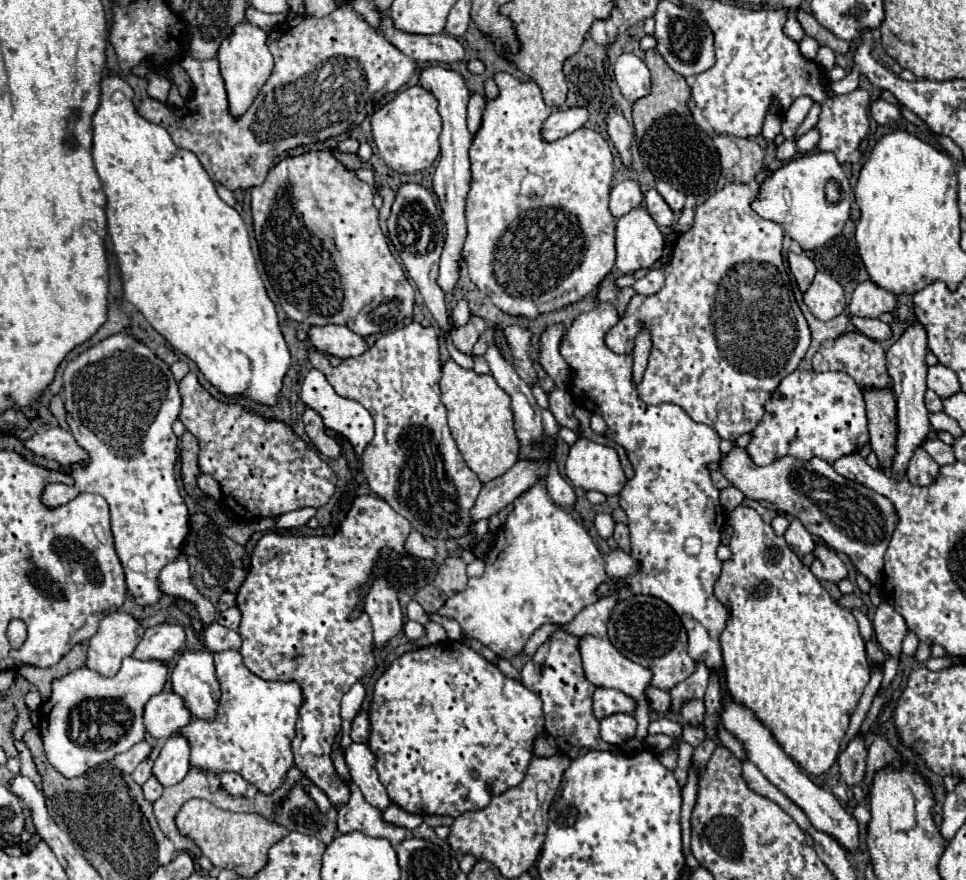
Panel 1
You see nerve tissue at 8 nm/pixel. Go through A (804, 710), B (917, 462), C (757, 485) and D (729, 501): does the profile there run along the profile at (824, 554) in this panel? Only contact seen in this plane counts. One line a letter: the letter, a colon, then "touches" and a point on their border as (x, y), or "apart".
A: touches (814, 575)
B: apart
C: touches (828, 546)
D: apart

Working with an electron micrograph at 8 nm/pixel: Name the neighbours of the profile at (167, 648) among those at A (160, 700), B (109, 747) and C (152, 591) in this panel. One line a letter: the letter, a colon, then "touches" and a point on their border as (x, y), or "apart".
A: apart
B: touches (151, 658)
C: apart

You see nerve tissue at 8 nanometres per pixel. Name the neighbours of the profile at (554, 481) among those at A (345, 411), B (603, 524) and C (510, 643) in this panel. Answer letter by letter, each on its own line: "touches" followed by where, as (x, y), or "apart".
A: apart
B: apart
C: touches (551, 497)

